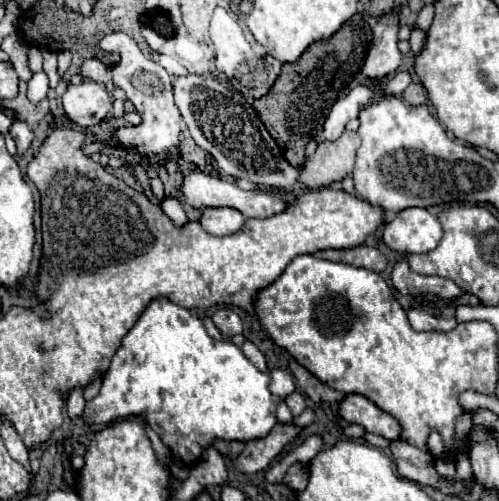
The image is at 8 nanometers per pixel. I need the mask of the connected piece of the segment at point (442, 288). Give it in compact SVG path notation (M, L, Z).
M402 259L396 263L392 271L392 285L402 293L402 295L436 295L442 299L454 299L462 295L464 291L450 279L442 277L424 277L414 271L410 271L408 261Z

